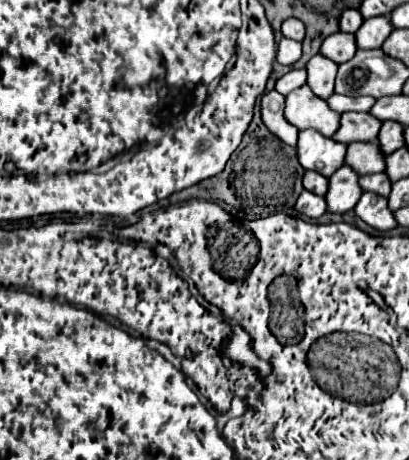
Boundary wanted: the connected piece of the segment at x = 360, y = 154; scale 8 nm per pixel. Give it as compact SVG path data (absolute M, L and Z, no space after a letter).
M353 143L347 147L347 165L359 175L385 171L385 153L379 143Z

